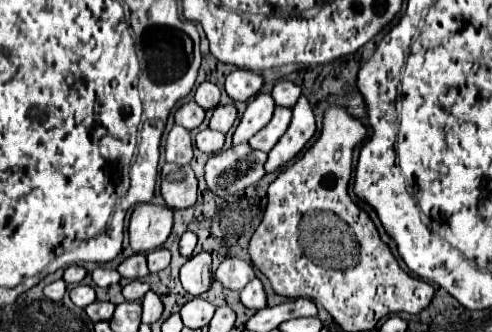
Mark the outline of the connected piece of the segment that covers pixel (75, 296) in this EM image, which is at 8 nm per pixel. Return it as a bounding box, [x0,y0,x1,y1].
[71,285,95,307]

